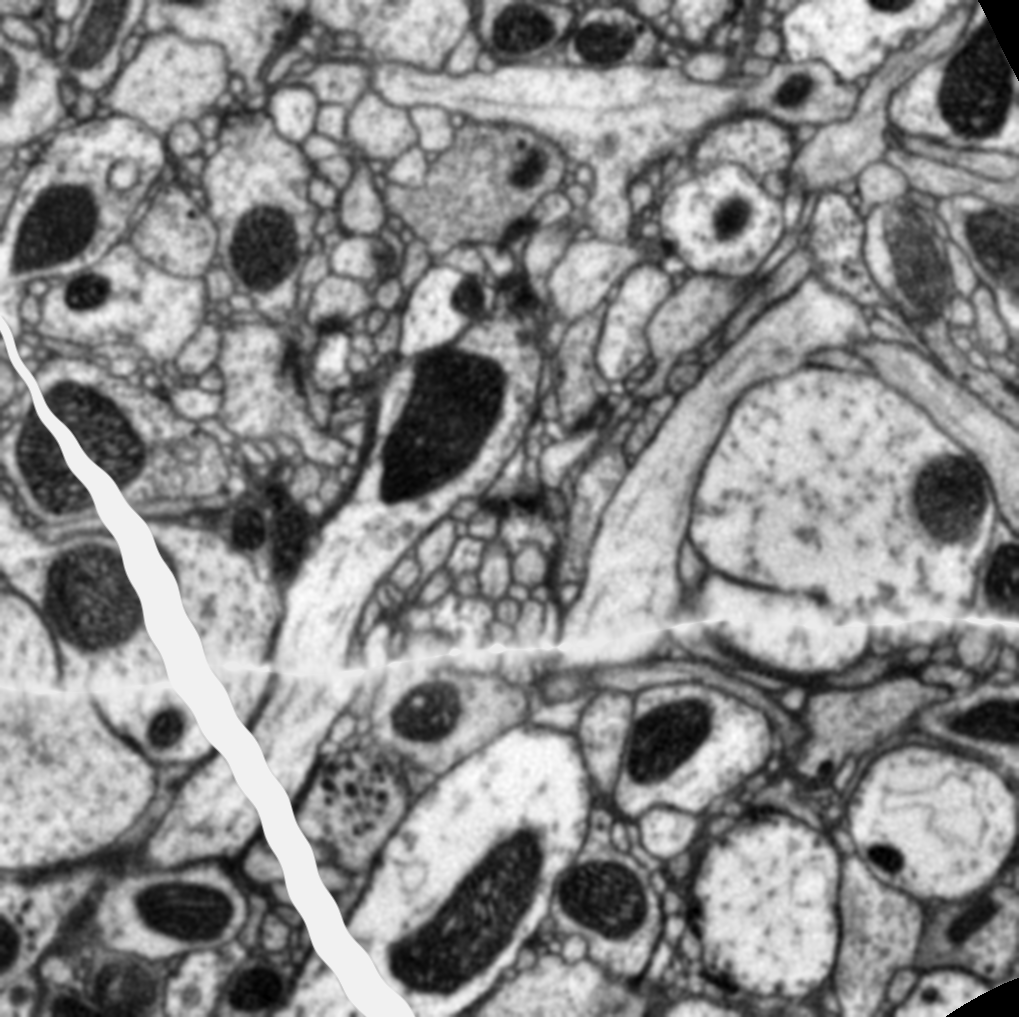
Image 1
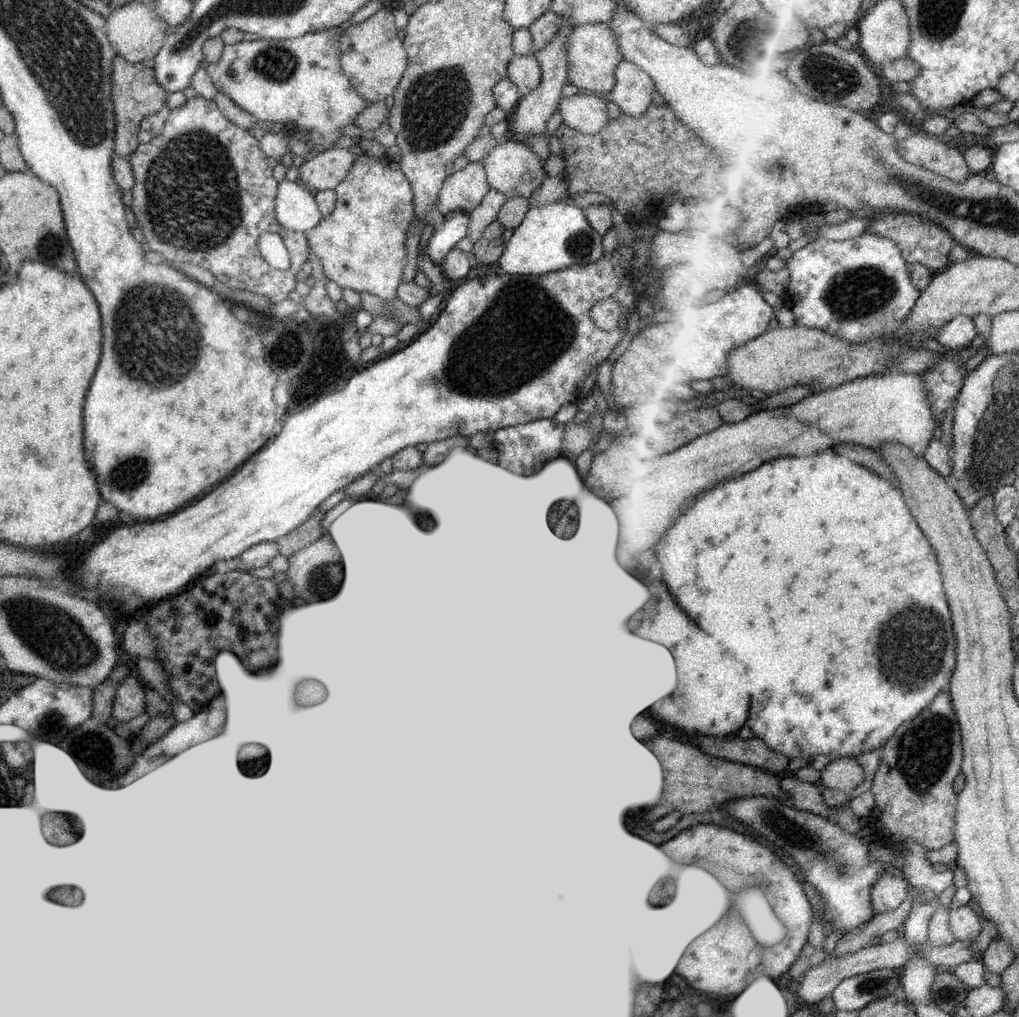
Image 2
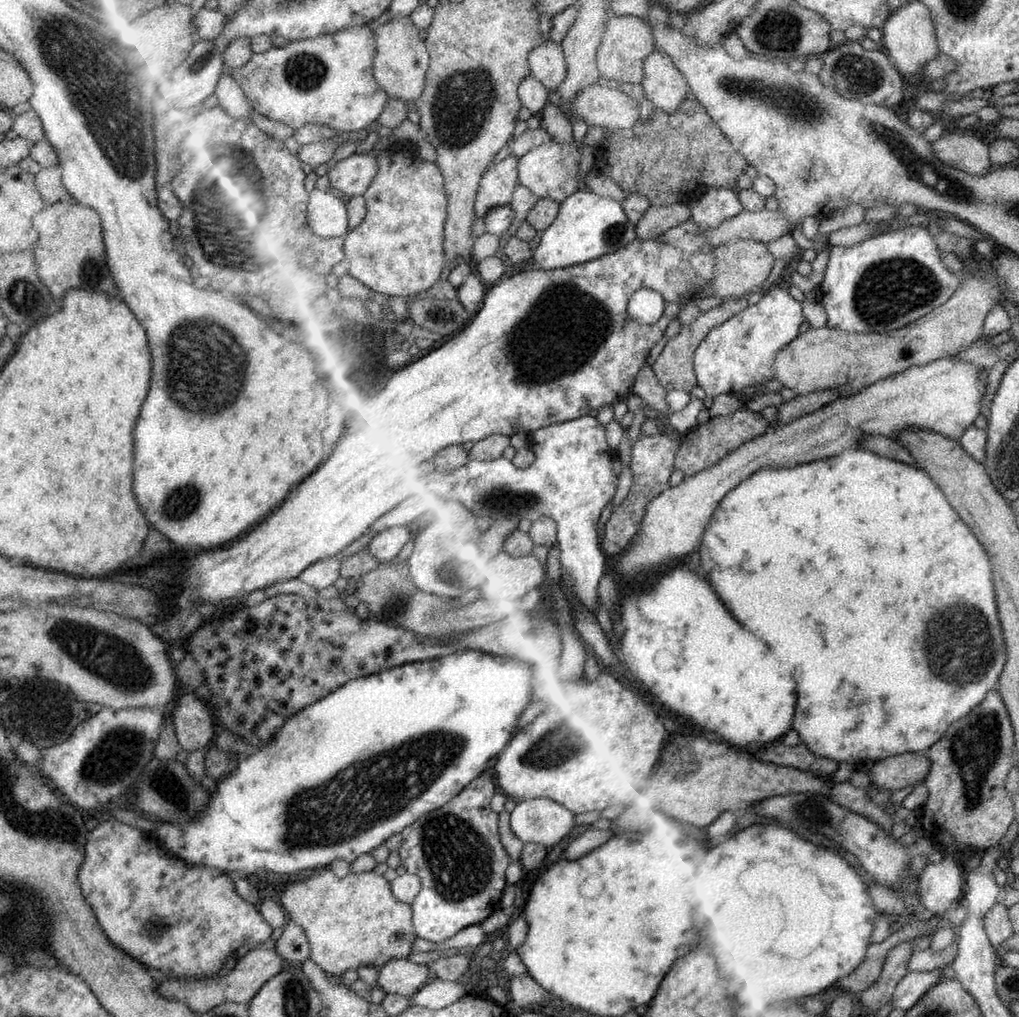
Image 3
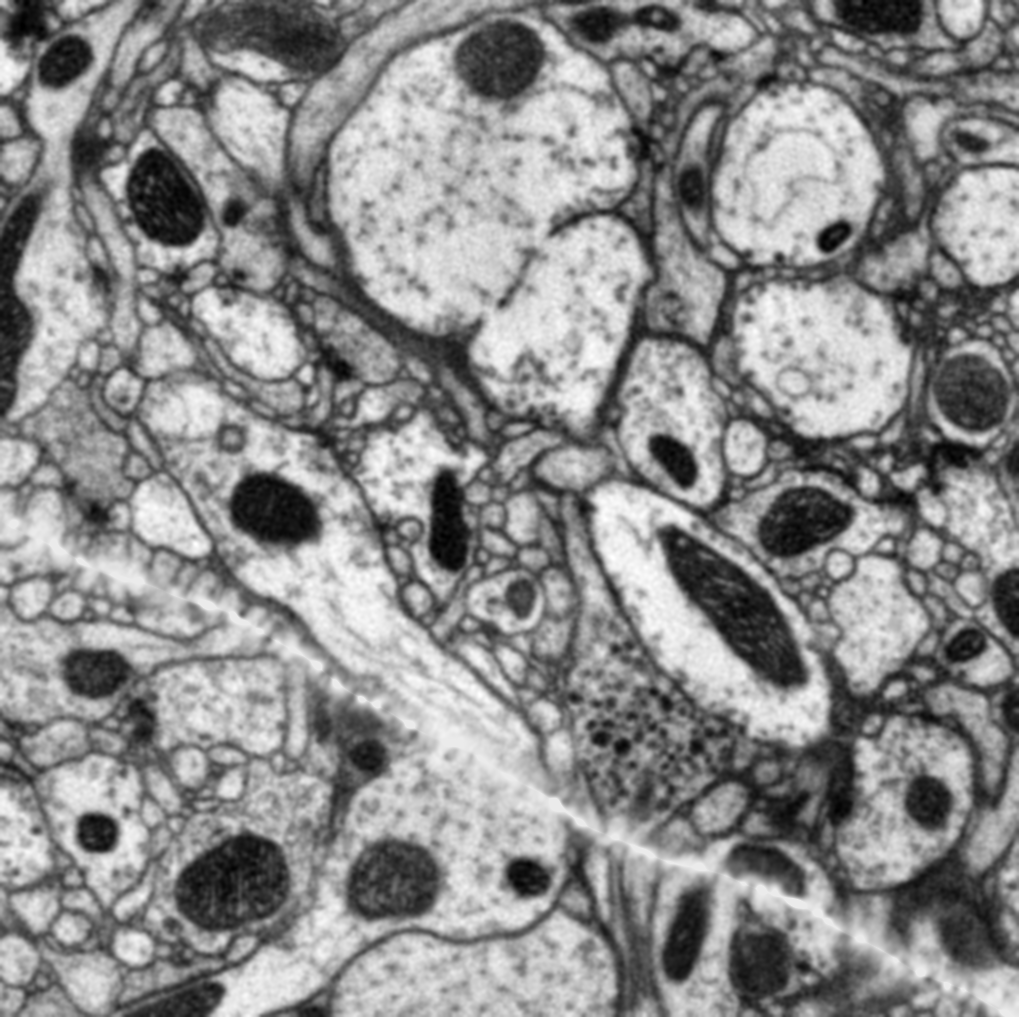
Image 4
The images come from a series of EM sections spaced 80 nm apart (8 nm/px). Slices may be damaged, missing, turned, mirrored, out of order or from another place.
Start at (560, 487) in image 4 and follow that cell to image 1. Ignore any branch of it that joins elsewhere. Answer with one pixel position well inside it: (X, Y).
(606, 722)

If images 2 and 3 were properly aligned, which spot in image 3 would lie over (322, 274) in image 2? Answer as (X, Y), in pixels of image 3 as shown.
(356, 278)

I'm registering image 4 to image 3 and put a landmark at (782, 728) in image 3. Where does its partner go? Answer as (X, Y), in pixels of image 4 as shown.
(615, 218)

